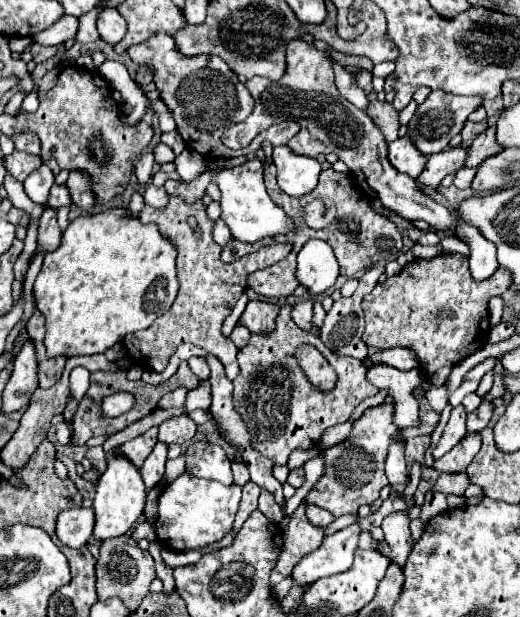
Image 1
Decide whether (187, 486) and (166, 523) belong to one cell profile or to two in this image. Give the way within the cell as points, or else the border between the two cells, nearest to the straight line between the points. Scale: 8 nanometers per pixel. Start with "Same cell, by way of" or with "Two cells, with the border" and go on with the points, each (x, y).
Same cell, by way of (169, 505)

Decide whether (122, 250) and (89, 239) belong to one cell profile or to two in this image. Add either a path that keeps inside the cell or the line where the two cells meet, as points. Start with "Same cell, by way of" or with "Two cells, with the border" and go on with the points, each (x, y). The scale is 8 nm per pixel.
Same cell, by way of (105, 240)

